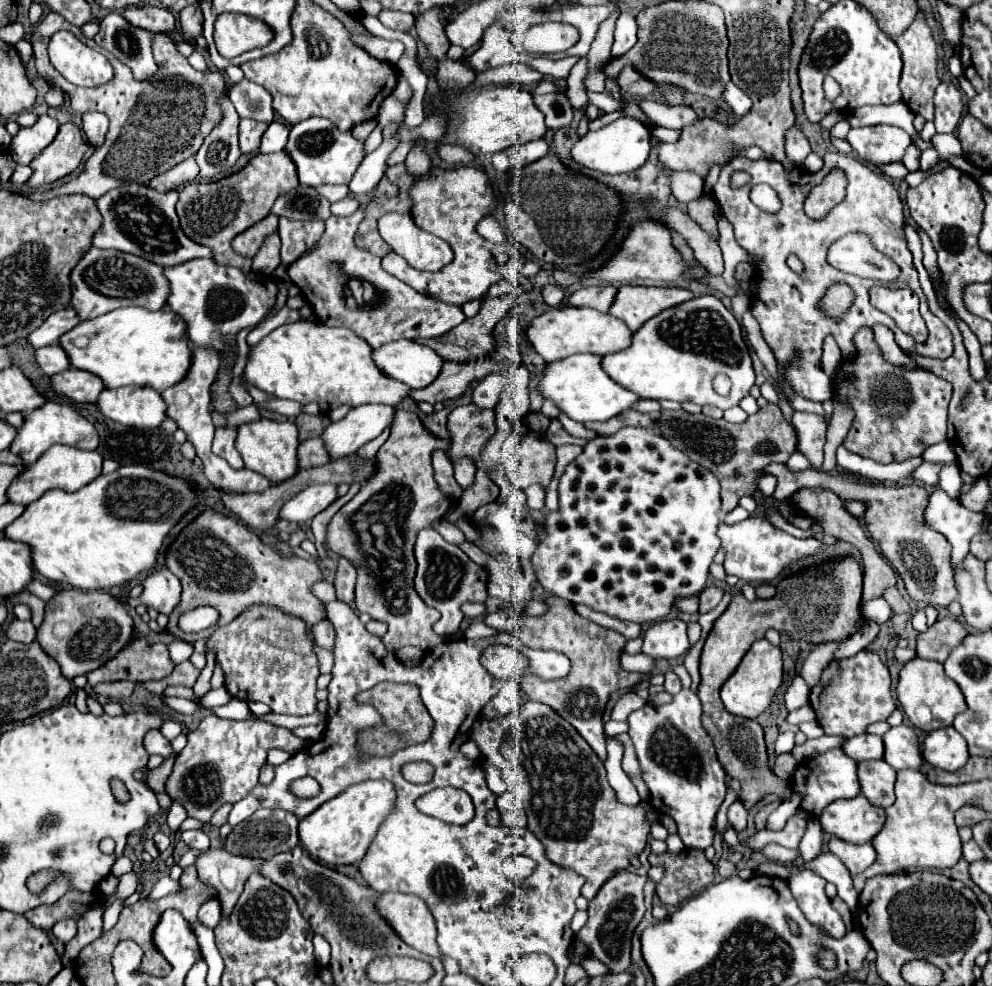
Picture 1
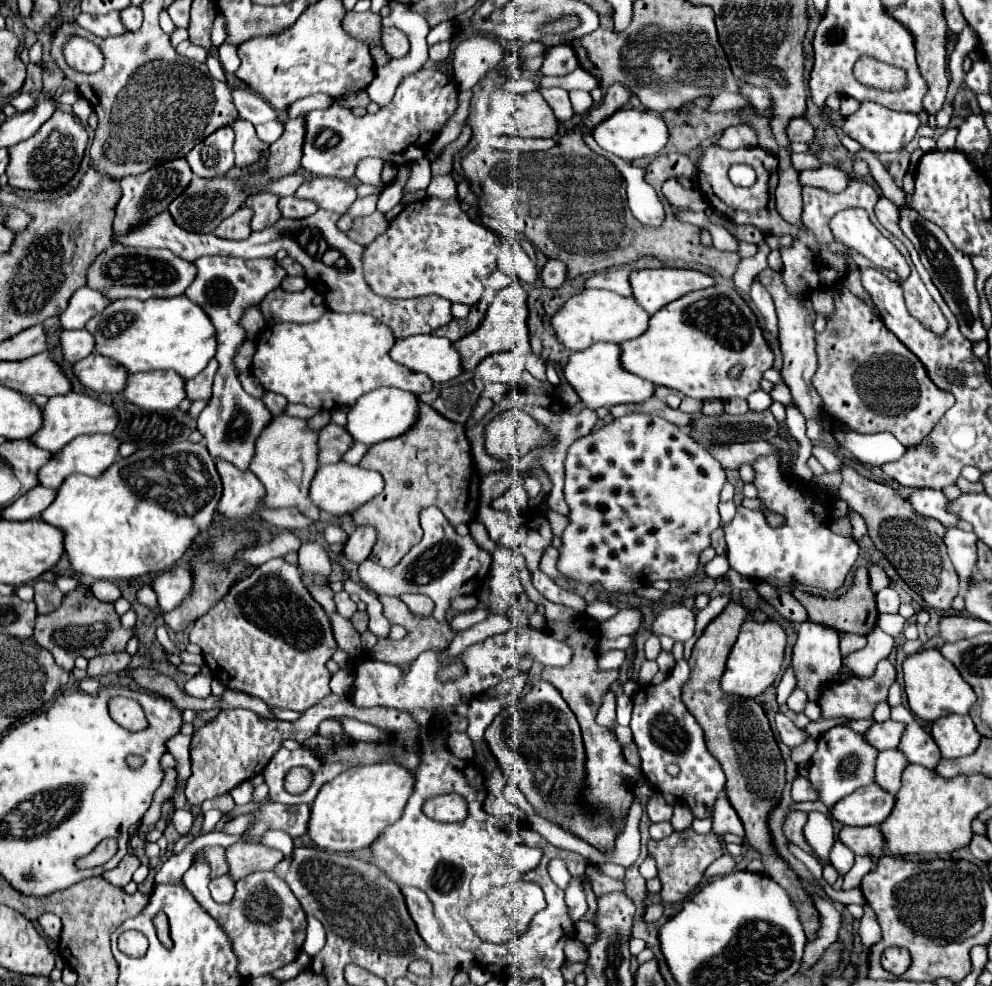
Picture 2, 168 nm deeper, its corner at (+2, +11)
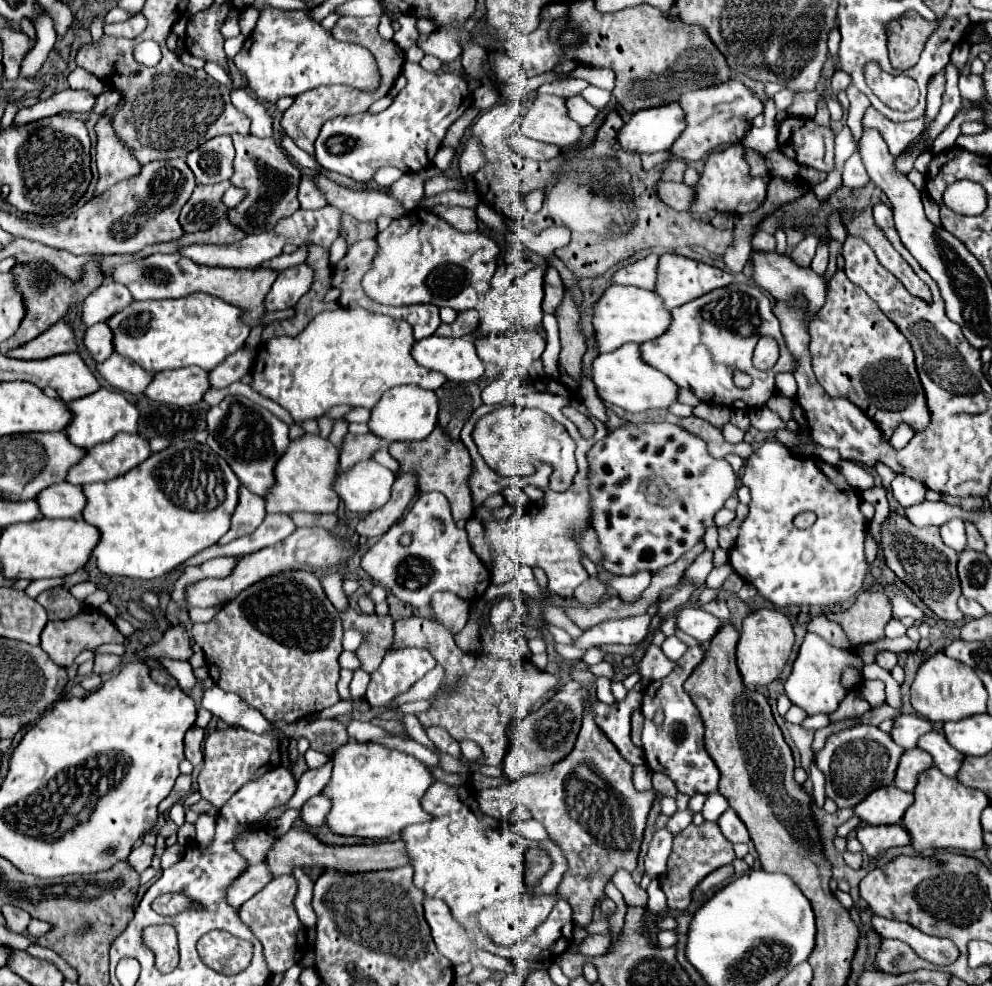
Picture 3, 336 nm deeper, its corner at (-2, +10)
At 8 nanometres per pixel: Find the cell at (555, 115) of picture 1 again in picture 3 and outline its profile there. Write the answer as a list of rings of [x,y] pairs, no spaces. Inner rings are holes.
[[[571,96],[571,98],[565,98],[565,106],[567,106],[567,112],[569,112],[569,118],[575,120],[579,126],[589,126],[595,116],[599,114],[597,108],[593,108],[587,100],[583,100],[581,96]]]

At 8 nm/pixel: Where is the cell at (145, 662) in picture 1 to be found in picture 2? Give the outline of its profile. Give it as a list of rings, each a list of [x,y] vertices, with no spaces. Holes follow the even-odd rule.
[[[125,651],[93,657],[93,659],[89,659],[87,675],[89,677],[101,677],[101,675],[107,675],[107,673],[119,673],[129,665],[129,661],[131,661],[131,655],[125,653]]]

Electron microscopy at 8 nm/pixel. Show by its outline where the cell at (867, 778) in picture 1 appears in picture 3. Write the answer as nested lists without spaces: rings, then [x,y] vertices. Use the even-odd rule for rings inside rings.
[[[921,748],[905,750],[903,756],[899,758],[899,766],[897,766],[897,772],[895,772],[895,784],[901,790],[911,792],[915,788],[917,774],[927,770],[929,766],[931,766],[931,758]]]

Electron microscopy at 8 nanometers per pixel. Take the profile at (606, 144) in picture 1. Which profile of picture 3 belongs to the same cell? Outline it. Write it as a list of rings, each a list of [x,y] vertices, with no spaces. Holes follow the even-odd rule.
[[[679,104],[639,110],[617,134],[617,142],[625,152],[655,154],[669,150],[675,138],[685,130],[685,118]]]

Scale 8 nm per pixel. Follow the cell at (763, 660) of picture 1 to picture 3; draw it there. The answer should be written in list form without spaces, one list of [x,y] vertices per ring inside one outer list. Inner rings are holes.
[[[757,610],[751,612],[741,626],[741,638],[737,642],[737,668],[745,686],[767,686],[779,678],[783,666],[789,660],[795,636],[791,622],[779,610]]]

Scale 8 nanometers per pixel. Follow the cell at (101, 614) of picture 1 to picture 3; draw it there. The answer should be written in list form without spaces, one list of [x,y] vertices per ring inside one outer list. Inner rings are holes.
[[[85,606],[77,616],[67,618],[67,620],[53,620],[47,622],[47,626],[43,628],[41,634],[41,648],[51,656],[53,662],[57,662],[59,666],[67,668],[73,664],[73,660],[83,652],[83,650],[97,650],[101,644],[109,644],[109,642],[125,642],[125,636],[119,634],[119,630],[115,630],[113,622],[99,610],[93,606]],[[117,632],[117,638],[115,638]]]

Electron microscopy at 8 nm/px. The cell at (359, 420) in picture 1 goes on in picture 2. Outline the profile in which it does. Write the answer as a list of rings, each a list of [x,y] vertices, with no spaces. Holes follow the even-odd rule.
[[[381,387],[377,391],[365,393],[357,399],[347,415],[347,431],[353,435],[355,441],[375,445],[385,439],[393,439],[401,433],[407,433],[417,423],[417,395],[397,389],[397,387]]]

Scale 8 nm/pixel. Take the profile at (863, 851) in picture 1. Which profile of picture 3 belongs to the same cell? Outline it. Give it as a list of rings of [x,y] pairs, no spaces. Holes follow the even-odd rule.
[[[901,824],[893,826],[859,826],[855,830],[855,838],[863,844],[863,852],[869,858],[879,858],[883,852],[887,852],[893,846],[907,846],[909,834],[903,830]]]

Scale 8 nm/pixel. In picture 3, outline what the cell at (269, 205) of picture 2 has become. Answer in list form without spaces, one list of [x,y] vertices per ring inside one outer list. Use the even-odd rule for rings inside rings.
[[[233,134],[231,138],[237,150],[235,174],[231,176],[231,184],[245,188],[249,194],[241,204],[237,204],[227,212],[227,218],[247,234],[271,230],[277,224],[277,220],[291,216],[299,208],[297,188],[299,188],[301,172],[297,166],[289,162],[285,152],[273,138],[257,138],[251,134],[247,136]]]

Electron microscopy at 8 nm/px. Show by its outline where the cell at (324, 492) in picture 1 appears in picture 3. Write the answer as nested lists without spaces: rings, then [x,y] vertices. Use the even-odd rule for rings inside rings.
[[[365,460],[345,472],[337,470],[331,488],[347,510],[367,514],[389,500],[393,482],[395,474],[389,468],[377,464],[375,460]]]

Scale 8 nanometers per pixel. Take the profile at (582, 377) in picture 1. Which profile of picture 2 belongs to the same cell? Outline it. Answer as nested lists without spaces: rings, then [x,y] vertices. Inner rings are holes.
[[[595,343],[585,351],[573,353],[569,357],[569,363],[563,367],[563,373],[589,409],[599,409],[599,407],[609,409],[619,403],[641,403],[653,397],[655,393],[655,383],[623,369],[621,347],[615,343]]]

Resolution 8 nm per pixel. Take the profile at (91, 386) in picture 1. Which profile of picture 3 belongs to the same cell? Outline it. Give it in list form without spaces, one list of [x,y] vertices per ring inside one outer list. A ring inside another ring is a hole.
[[[115,352],[105,362],[97,364],[97,372],[107,380],[111,388],[129,394],[141,394],[153,380],[153,372],[141,370],[135,362],[129,362],[129,358],[121,358]]]

